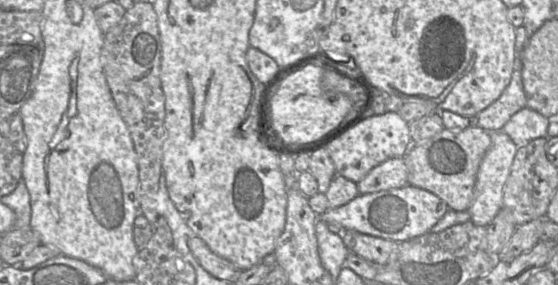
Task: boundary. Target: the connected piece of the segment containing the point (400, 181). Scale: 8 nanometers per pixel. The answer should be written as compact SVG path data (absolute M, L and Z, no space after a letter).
M403 157L391 158L374 167L357 183L359 194L375 193L404 187L408 184L408 169Z

